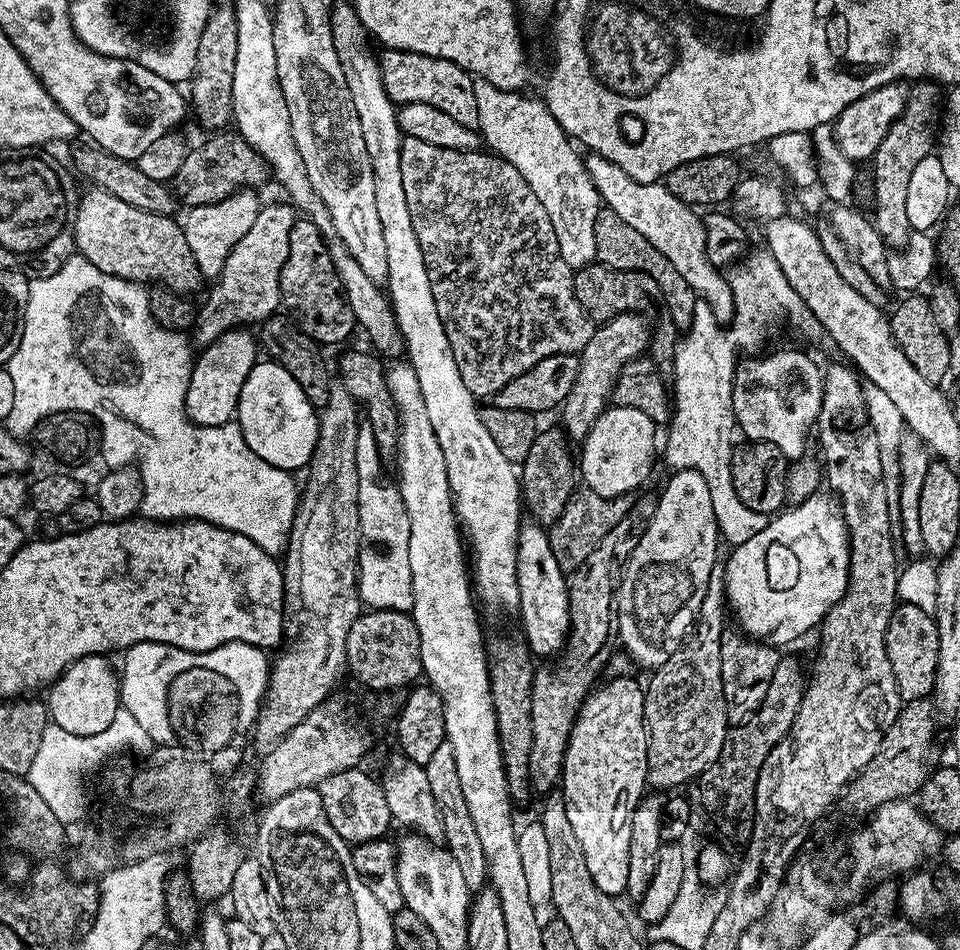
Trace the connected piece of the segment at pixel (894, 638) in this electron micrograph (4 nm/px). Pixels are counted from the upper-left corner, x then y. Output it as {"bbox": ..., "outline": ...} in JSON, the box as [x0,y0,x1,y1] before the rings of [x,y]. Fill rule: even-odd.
{"bbox":[886,603,938,701],"outline":[[[897,603],[890,614],[890,626],[886,626],[886,658],[890,658],[890,667],[894,669],[894,682],[901,701],[927,700],[933,695],[938,664],[938,630],[929,612],[918,610],[913,604]]]}

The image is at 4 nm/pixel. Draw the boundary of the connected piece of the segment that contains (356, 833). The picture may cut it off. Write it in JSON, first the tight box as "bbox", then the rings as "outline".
{"bbox":[316,767,393,846],"outline":[[[357,767],[346,768],[328,775],[316,786],[319,797],[322,798],[327,822],[350,846],[383,839],[388,834],[389,826],[392,826],[393,823],[383,785],[361,770]]]}

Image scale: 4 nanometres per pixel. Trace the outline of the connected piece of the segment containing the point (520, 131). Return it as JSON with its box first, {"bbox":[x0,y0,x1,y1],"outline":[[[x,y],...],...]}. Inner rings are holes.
{"bbox":[473,77,602,270],"outline":[[[480,77],[473,84],[478,105],[477,127],[483,143],[495,155],[510,162],[510,166],[526,178],[538,202],[546,206],[546,214],[550,214],[565,262],[573,270],[593,263],[596,260],[594,224],[602,201],[588,173],[587,163],[576,153],[577,145],[541,99],[522,96],[524,94],[516,90],[498,88]]]}

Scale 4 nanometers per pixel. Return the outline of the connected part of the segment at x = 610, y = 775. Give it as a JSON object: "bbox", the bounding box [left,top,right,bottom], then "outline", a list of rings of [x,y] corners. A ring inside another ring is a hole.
{"bbox":[562,678,648,898],"outline":[[[628,678],[612,679],[616,680],[588,693],[572,723],[564,754],[562,795],[566,818],[570,818],[570,826],[582,845],[582,854],[586,854],[586,870],[590,870],[590,878],[594,878],[594,886],[607,896],[616,898],[627,890],[631,815],[648,784],[648,730],[644,727],[644,688],[641,681],[639,684],[636,680],[624,680]]]}

